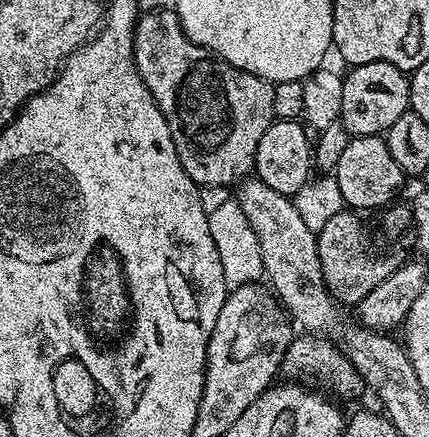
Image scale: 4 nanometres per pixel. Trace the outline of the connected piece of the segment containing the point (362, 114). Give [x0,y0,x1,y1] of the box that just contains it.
[340,63,410,137]

